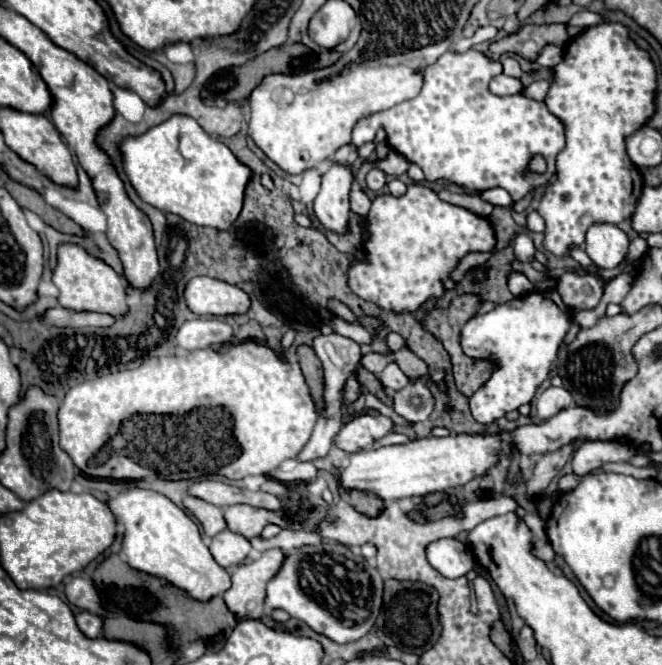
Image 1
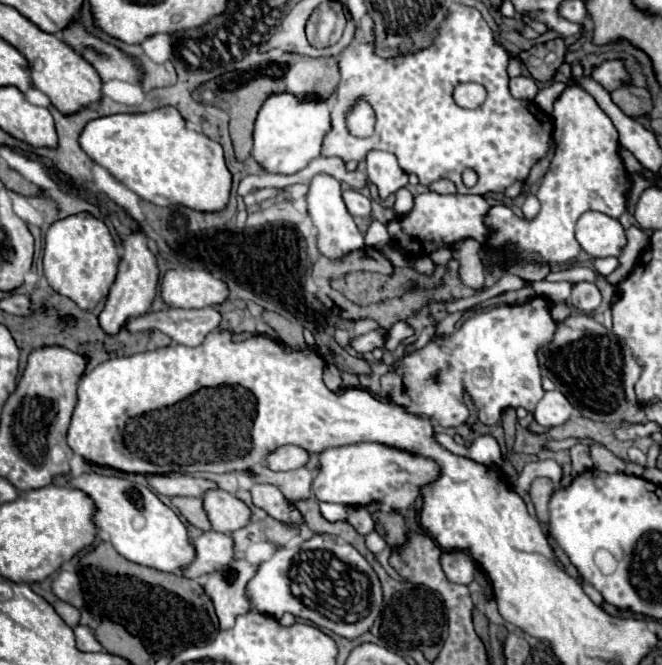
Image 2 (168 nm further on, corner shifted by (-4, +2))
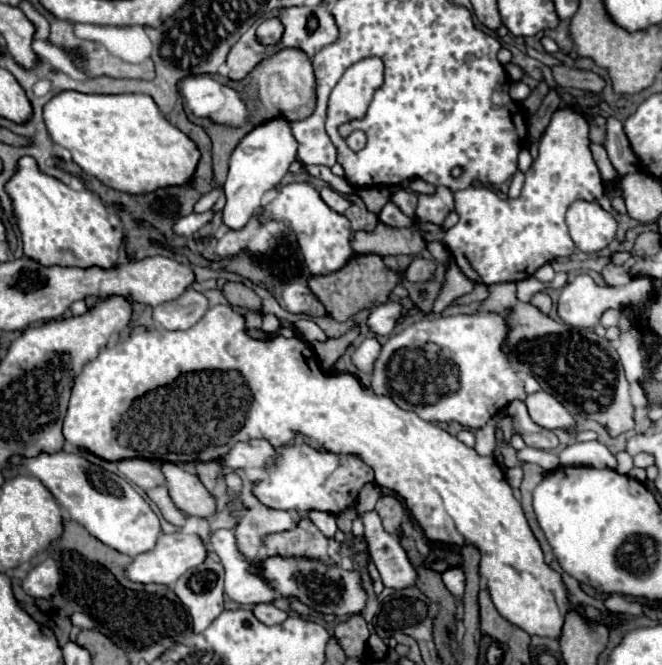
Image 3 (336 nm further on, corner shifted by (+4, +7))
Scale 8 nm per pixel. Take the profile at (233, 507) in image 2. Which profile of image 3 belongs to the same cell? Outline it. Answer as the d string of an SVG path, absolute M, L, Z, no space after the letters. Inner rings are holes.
M161 463L161 471L167 479L167 487L175 505L187 515L209 519L217 513L217 501L193 473L187 473L179 465Z

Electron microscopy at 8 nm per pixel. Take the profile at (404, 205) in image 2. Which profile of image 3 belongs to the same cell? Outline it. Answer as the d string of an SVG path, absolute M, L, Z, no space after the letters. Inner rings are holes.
M389 199L387 205L383 207L383 211L379 213L379 219L383 223L387 223L389 227L409 227L411 225L411 219Z

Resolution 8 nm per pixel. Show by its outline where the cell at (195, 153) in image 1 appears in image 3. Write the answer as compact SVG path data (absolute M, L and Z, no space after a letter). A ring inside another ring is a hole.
M65 91L43 109L53 143L71 151L73 161L111 189L147 195L163 187L189 185L195 177L201 151L193 139L173 127L157 103L141 93L85 95Z

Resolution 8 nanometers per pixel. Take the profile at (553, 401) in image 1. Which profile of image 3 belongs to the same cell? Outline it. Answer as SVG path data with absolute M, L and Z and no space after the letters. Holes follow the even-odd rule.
M547 391L531 393L525 401L531 419L545 429L569 429L573 427L573 417L569 411Z

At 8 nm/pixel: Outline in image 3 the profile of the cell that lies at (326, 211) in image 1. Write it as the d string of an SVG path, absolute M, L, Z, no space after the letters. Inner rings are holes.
M289 183L285 185L279 195L261 209L261 219L277 219L277 221L289 221L289 229L297 235L305 265L313 275L331 273L335 269L341 269L347 259L353 255L351 247L351 227L347 217L335 213L319 195L319 189L311 183Z

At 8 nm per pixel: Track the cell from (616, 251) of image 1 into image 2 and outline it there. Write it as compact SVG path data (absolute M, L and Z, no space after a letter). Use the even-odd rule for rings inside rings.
M585 212L577 220L575 238L591 258L619 256L627 244L623 226L601 212Z

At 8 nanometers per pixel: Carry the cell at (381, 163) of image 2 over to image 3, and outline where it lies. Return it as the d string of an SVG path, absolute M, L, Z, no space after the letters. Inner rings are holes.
M355 131L347 137L347 145L353 149L353 151L361 151L365 145L367 145L367 137L363 131Z

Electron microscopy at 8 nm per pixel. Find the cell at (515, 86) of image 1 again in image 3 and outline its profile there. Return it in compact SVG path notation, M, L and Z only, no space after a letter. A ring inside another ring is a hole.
M513 81L509 85L509 95L513 101L525 101L529 97L529 93L531 93L531 89L523 81Z

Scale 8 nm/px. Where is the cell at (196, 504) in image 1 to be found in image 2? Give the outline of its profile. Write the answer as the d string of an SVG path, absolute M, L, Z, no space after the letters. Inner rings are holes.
M173 496L171 498L173 508L181 512L181 516L199 530L211 530L211 524L207 520L207 514L203 510L203 500L199 498L185 498L185 496Z

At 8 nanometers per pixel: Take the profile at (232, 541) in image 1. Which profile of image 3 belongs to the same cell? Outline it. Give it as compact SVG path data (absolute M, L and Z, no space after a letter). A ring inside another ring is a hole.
M173 533L173 535L161 535L155 549L151 553L143 553L131 561L127 567L127 577L131 581L139 583L161 583L161 585L173 585L187 569L201 565L207 559L209 551L205 549L205 543L199 535L187 535L187 533Z

